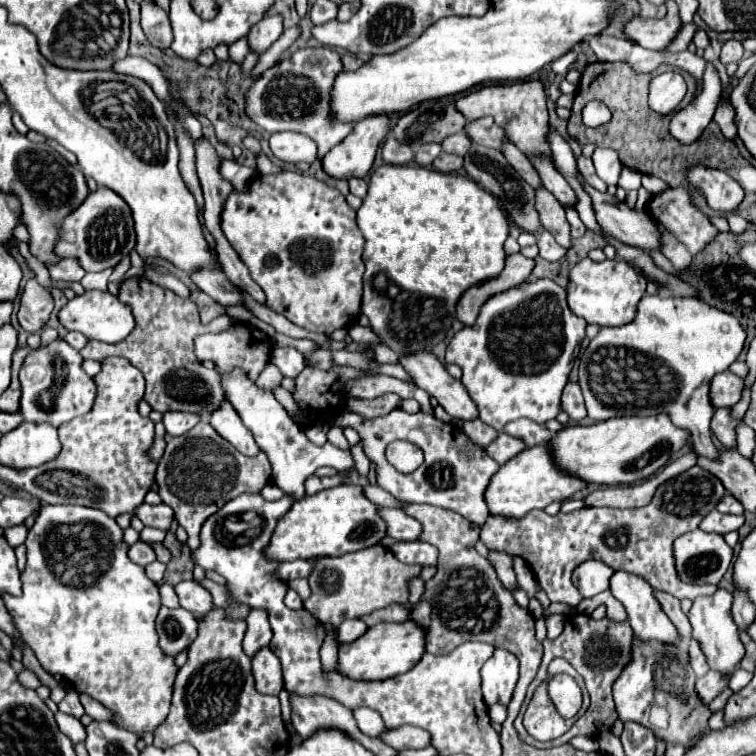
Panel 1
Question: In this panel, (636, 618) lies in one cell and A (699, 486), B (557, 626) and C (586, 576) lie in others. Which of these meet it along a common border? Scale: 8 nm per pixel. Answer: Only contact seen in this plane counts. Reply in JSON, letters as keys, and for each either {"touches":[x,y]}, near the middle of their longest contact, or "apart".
{"A":{"touches":[637,574]},"B":"apart","C":{"touches":[610,579]}}

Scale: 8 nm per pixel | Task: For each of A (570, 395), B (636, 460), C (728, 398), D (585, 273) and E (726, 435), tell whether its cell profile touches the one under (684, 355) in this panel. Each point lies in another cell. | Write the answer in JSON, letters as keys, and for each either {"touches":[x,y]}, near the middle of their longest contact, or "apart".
{"A":{"touches":[583,399]},"B":{"touches":[649,415]},"C":{"touches":[709,388]},"D":{"touches":[627,322]},"E":{"touches":[710,422]}}

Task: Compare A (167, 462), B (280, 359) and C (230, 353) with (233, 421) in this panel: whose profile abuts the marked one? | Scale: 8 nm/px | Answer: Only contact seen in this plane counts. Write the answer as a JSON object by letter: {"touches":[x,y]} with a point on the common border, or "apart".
{"A":{"touches":[229,442]},"B":"apart","C":"apart"}

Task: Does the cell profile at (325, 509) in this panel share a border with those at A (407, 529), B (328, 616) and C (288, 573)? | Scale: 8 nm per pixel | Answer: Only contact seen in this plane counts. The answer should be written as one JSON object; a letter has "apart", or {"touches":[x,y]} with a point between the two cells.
{"A":{"touches":[384,520]},"B":{"touches":[346,553]},"C":{"touches":[295,560]}}

